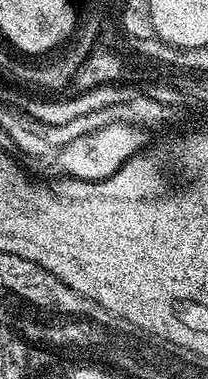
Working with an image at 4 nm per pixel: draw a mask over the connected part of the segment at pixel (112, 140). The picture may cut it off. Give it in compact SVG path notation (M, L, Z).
M120 121L112 122L109 125L102 124L89 133L73 139L55 155L29 153L25 156L26 162L33 168L57 175L56 177L73 177L80 181L103 181L119 172L124 163L140 152L147 143L144 135L141 134L144 132L138 126Z

